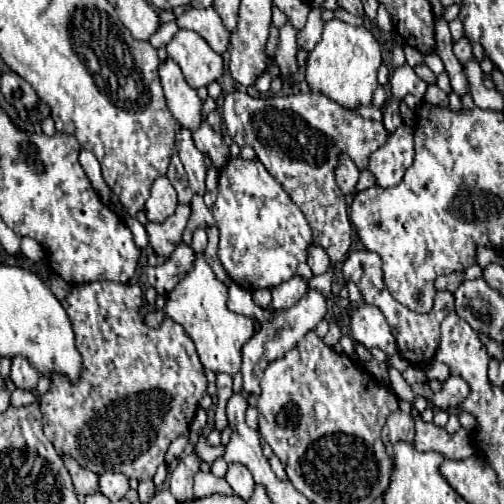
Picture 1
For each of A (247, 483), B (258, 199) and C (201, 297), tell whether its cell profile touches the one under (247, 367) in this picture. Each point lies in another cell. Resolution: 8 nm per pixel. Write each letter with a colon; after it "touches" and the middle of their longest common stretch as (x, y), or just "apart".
A: apart
B: touches (241, 286)
C: touches (247, 339)

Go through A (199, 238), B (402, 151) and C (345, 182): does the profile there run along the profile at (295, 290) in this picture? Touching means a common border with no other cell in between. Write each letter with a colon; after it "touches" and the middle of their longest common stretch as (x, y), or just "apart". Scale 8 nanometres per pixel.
A: apart
B: apart
C: apart

